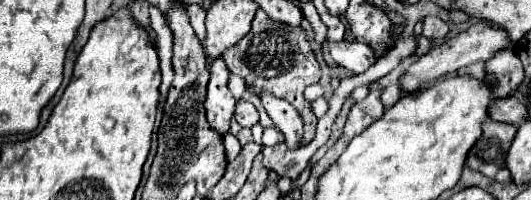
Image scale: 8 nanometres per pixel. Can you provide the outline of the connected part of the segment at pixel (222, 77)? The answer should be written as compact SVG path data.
M223 58L211 62L209 70L211 70L211 80L207 86L207 100L205 100L207 120L223 136L229 130L229 120L235 110L235 98L227 88L231 72L225 66Z

